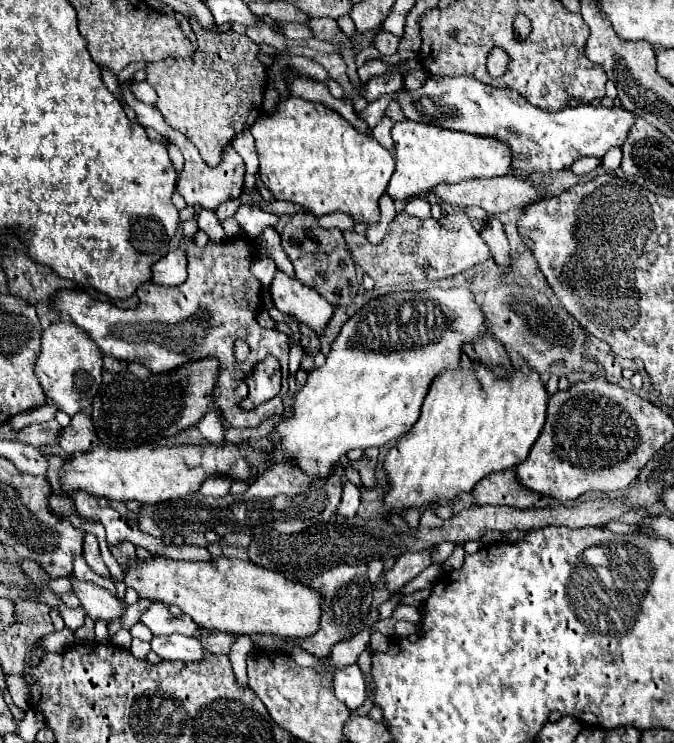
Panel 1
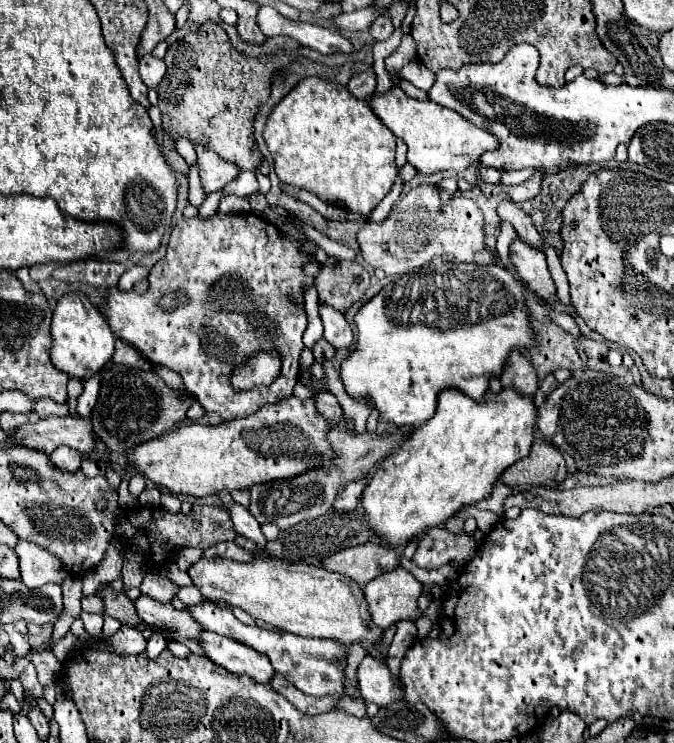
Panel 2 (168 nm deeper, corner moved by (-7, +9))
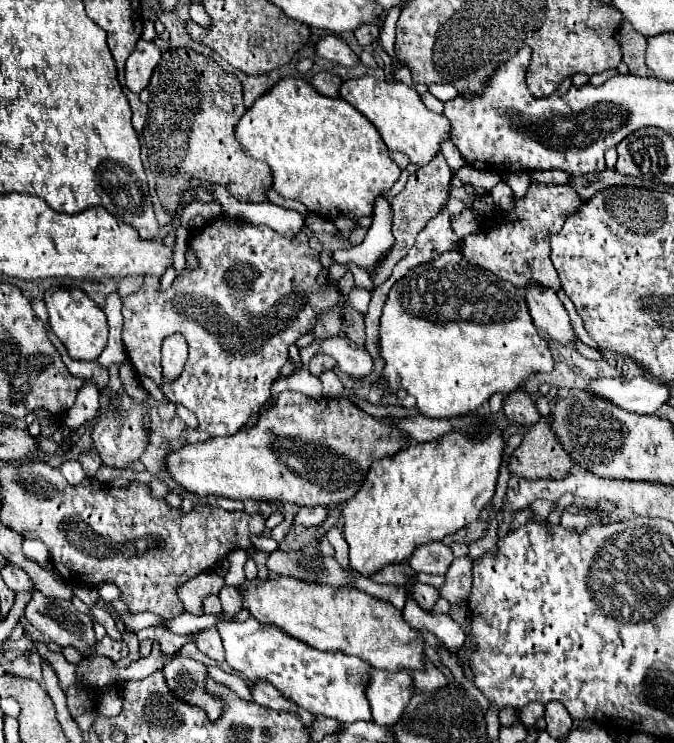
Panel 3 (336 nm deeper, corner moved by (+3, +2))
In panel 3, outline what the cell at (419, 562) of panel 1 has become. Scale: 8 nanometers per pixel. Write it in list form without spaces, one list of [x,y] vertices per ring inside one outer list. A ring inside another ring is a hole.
[[[427,543],[427,545],[419,545],[407,563],[415,573],[423,571],[431,575],[445,575],[453,559],[455,557],[451,547],[443,543]]]

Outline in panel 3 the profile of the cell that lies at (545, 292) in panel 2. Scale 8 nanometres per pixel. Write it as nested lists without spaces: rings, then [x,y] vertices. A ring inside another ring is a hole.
[[[533,285],[533,289],[525,289],[525,301],[531,313],[533,325],[543,335],[559,343],[575,341],[569,315],[553,289],[541,289],[541,285]]]

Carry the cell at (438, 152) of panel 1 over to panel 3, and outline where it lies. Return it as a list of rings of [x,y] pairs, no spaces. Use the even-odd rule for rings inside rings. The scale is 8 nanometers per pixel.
[[[375,77],[349,79],[341,87],[341,97],[375,125],[389,151],[405,153],[409,157],[409,163],[413,163],[415,167],[433,161],[433,157],[441,153],[441,143],[451,139],[449,119],[445,115],[429,111],[421,103],[421,97],[403,83],[387,83],[385,79]]]

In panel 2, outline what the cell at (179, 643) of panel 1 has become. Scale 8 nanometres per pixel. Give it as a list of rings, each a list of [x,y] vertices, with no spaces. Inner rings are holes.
[[[203,632],[201,646],[207,658],[211,658],[215,664],[223,666],[229,672],[247,674],[259,684],[269,684],[271,678],[275,676],[275,670],[267,656],[255,654],[255,650],[239,642],[231,642],[231,638]]]

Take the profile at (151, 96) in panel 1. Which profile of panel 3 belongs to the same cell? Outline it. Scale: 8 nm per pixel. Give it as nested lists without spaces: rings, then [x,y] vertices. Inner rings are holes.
[[[145,39],[137,41],[137,45],[125,65],[127,87],[133,93],[141,93],[149,85],[151,73],[159,59],[161,59],[161,51],[155,47],[153,41],[145,41]]]

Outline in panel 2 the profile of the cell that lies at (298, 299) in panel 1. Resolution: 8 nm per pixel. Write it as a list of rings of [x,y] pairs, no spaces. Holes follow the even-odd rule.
[[[319,302],[319,314],[325,326],[325,340],[335,348],[351,348],[353,346],[353,330],[339,310],[331,310]]]

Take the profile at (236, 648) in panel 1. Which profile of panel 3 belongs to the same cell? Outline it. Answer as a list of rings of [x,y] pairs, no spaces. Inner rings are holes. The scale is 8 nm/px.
[[[223,587],[219,591],[219,599],[221,599],[221,605],[223,605],[223,613],[229,615],[229,617],[235,617],[243,609],[243,601],[241,601],[235,587]]]

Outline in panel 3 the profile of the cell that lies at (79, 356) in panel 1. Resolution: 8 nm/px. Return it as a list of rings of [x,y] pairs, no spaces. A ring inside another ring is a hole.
[[[51,289],[45,293],[45,305],[49,311],[49,329],[65,345],[71,359],[95,361],[107,345],[107,319],[83,291],[79,289]]]

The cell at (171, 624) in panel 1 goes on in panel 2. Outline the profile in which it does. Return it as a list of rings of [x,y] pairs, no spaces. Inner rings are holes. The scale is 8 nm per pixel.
[[[197,604],[189,608],[191,616],[197,618],[199,624],[203,624],[205,630],[233,638],[245,646],[251,646],[253,650],[267,654],[275,672],[285,676],[295,688],[299,688],[303,694],[309,696],[345,696],[345,666],[347,666],[347,656],[349,648],[341,642],[335,640],[319,640],[319,638],[301,638],[295,634],[279,632],[279,630],[265,630],[259,626],[247,626],[239,622],[231,608],[219,608],[215,604]]]

